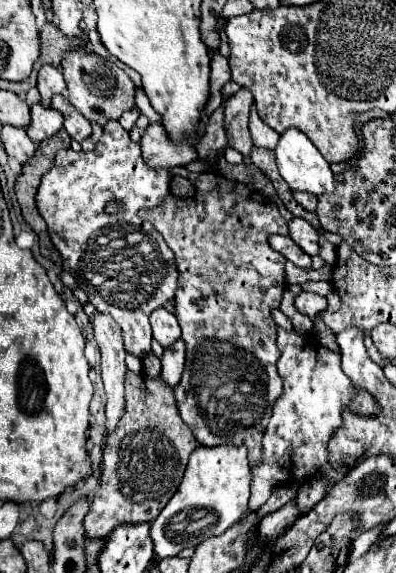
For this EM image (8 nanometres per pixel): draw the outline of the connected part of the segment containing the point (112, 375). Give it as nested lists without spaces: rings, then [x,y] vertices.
[[[95,313],[89,317],[89,321],[101,351],[101,377],[107,395],[107,431],[113,431],[121,419],[121,413],[125,411],[125,345],[121,339],[121,327],[109,315]]]

